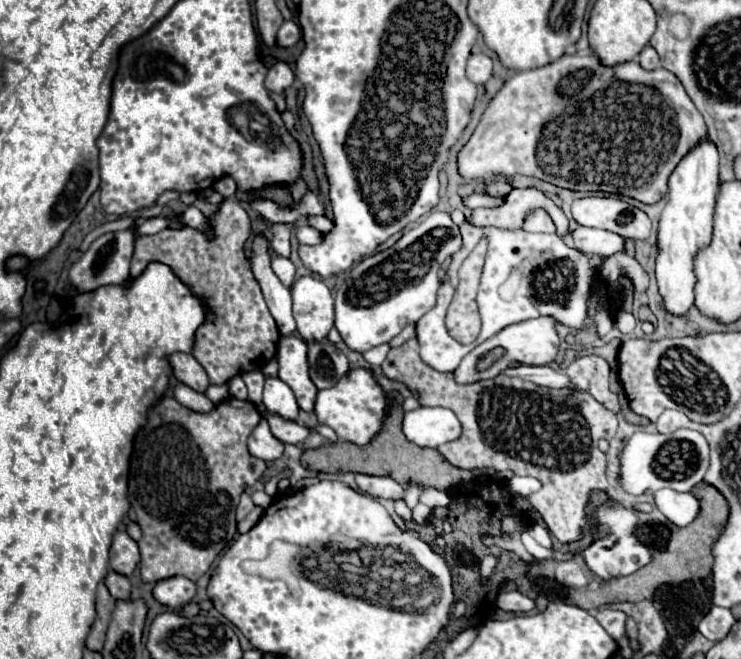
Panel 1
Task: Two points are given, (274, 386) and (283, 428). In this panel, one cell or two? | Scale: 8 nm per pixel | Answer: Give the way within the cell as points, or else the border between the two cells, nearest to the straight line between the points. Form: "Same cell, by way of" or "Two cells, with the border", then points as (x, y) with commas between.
Two cells, with the border (262, 402), (265, 404), (265, 407), (269, 411), (271, 411), (271, 413), (281, 415), (281, 417), (284, 417), (285, 419), (295, 420)

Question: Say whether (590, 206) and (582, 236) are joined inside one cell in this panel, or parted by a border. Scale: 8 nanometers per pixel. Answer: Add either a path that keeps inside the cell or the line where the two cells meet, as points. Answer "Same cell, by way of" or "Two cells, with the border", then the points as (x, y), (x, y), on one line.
Two cells, with the border (579, 225), (585, 227), (594, 227), (597, 229), (606, 229), (607, 231), (613, 232), (614, 234), (620, 235), (624, 238)

